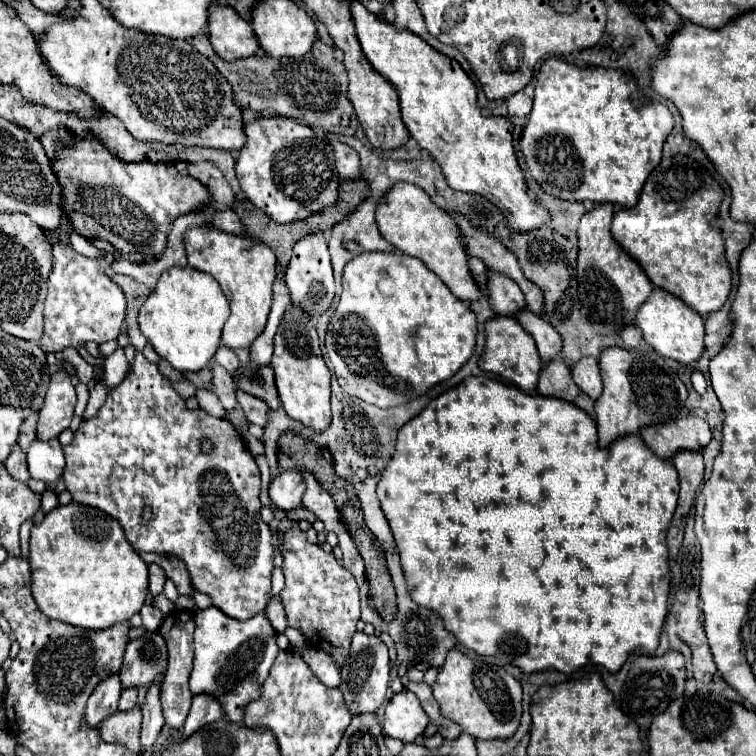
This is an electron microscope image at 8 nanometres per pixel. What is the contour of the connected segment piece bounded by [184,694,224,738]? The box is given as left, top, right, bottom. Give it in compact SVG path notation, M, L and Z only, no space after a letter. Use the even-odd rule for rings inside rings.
M196 694L190 714L184 722L184 738L192 736L200 726L220 720L222 716L224 716L224 710L220 710L220 704L216 702L216 698L206 698L206 694Z

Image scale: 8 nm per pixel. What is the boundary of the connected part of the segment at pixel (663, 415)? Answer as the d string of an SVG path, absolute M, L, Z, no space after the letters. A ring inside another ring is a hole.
M610 346L600 352L598 364L604 384L600 398L594 402L600 448L606 448L618 436L638 432L642 426L682 416L686 402L686 386L668 366L666 358L656 354L652 348L646 346L638 350L622 350Z

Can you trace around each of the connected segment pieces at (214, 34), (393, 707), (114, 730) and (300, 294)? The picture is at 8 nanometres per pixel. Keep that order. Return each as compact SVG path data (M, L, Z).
M230 6L208 8L208 38L216 54L224 60L238 60L258 54L260 46L250 24Z
M402 690L394 694L386 706L384 714L384 732L390 738L406 742L416 742L424 734L428 726L428 716L420 706L420 700L408 692Z
M134 706L128 712L116 712L104 718L98 724L98 730L102 740L124 744L128 746L130 752L140 754L140 722L142 722L142 712L138 706Z
M308 234L300 238L300 242L296 242L290 264L286 268L286 284L290 288L292 302L302 304L312 318L328 310L334 298L334 276L332 276L332 264L330 264L330 254L324 234Z

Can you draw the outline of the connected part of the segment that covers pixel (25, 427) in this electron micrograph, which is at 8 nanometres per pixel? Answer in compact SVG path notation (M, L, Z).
M30 414L22 426L20 426L20 434L18 434L18 442L22 446L22 450L26 450L30 446L30 442L36 438L36 420L38 420L38 414Z

